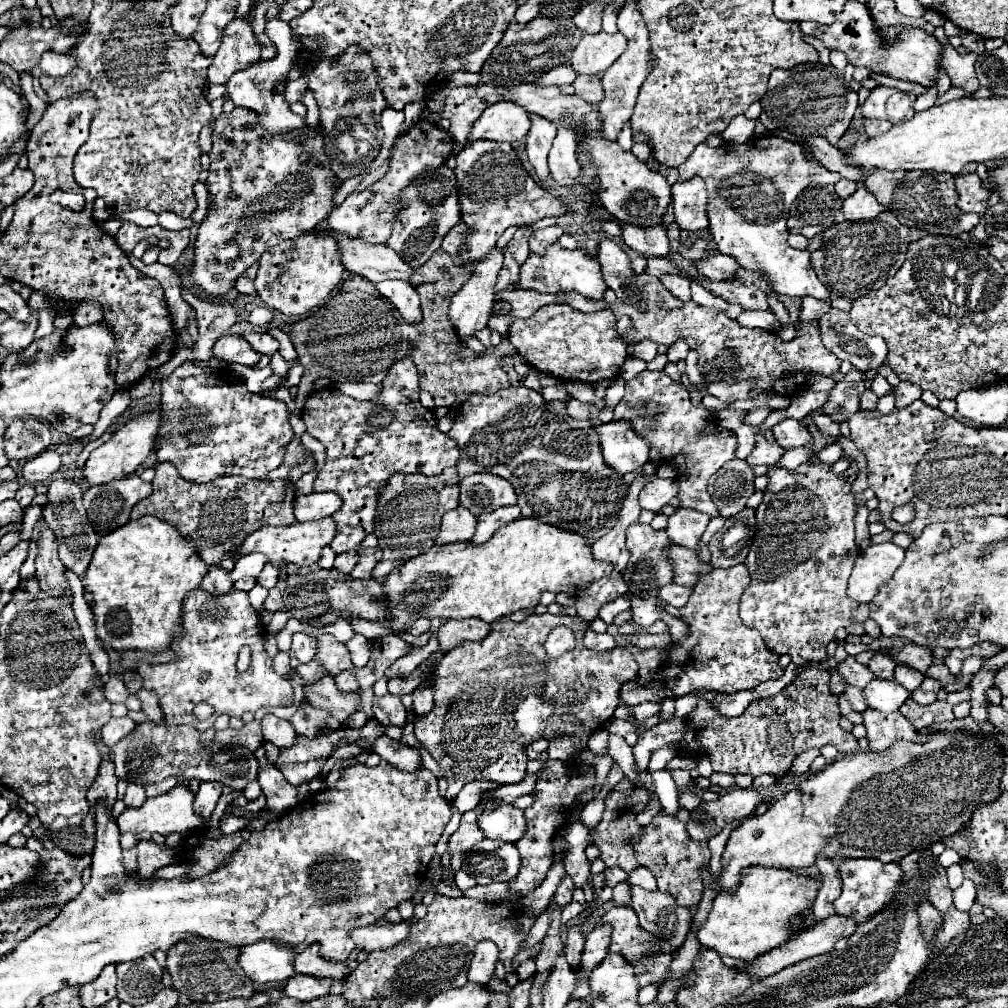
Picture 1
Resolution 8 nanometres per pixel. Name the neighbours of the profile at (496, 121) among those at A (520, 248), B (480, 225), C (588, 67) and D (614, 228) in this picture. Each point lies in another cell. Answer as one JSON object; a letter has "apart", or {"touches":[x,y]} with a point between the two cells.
{"A":"apart","B":{"touches":[489,140]},"C":"apart","D":"apart"}

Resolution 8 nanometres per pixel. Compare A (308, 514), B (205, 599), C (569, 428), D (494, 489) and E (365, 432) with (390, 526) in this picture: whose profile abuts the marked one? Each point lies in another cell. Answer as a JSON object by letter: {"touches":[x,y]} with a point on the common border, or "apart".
{"A":"apart","B":"apart","C":{"touches":[458,473]},"D":{"touches":[459,491]},"E":{"touches":[403,473]}}

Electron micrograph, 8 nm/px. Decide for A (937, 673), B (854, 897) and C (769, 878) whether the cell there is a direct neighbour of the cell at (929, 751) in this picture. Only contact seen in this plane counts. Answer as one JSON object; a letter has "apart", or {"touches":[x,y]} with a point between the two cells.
{"A":"apart","B":{"touches":[869,858]},"C":{"touches":[757,864]}}

